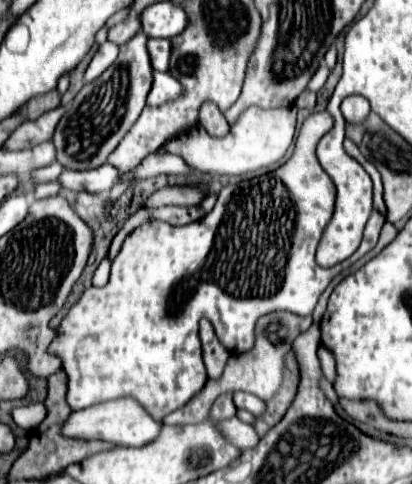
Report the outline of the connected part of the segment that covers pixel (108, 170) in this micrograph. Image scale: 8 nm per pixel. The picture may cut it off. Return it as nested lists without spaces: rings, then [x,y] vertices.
[[[104,163],[96,169],[88,169],[88,171],[72,171],[66,169],[58,181],[64,189],[68,191],[88,191],[88,193],[102,193],[102,191],[110,191],[120,179],[120,171],[116,167],[112,167],[110,163]]]

